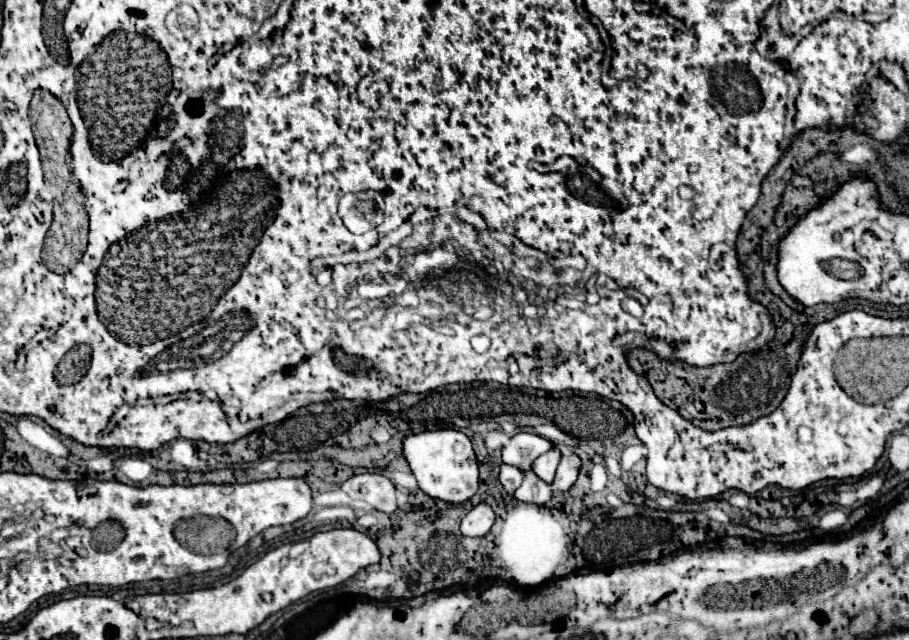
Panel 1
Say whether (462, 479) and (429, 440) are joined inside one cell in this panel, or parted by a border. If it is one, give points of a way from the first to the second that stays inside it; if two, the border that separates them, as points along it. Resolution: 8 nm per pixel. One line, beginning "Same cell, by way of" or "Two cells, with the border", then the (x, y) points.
Same cell, by way of (436, 467)

